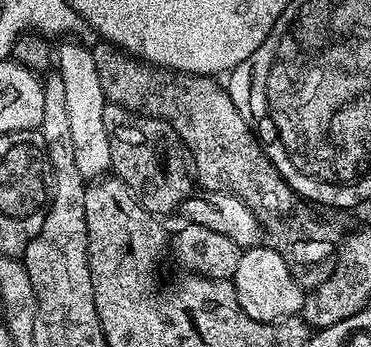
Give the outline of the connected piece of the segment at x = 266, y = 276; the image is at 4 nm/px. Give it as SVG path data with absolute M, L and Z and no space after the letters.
M260 243L253 249L240 252L233 280L237 291L237 303L241 303L249 319L276 325L286 317L296 316L303 308L305 291L299 286L297 279L289 275L285 259L281 259L281 255L277 255L277 251L266 243Z

